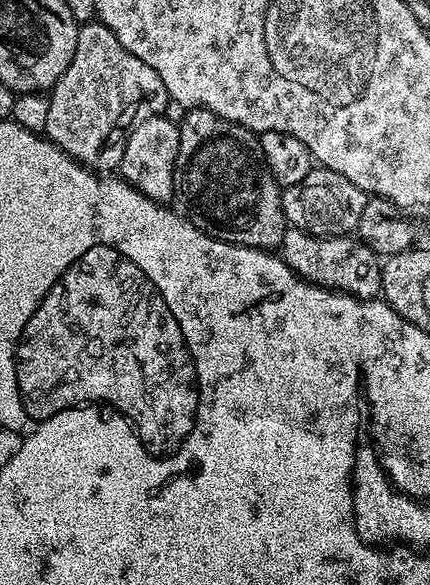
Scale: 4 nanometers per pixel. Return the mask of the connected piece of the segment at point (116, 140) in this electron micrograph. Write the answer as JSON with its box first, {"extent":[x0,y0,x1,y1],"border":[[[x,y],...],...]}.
{"extent":[45,19,168,167],"border":[[[95,19],[85,22],[79,28],[76,39],[76,51],[68,71],[49,90],[50,106],[45,136],[53,145],[58,145],[73,161],[81,161],[87,167],[94,167],[97,161],[111,161],[114,167],[121,166],[122,152],[126,146],[126,136],[139,121],[146,117],[156,117],[167,112],[168,94],[160,75],[148,67],[132,51],[120,47],[120,39],[108,31],[108,27]]]}

